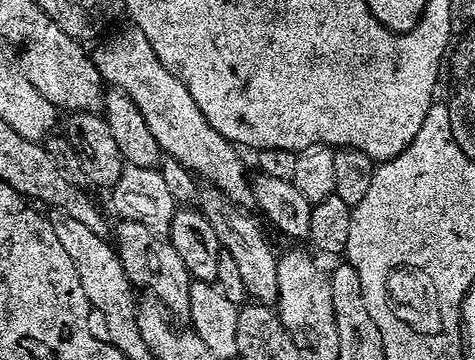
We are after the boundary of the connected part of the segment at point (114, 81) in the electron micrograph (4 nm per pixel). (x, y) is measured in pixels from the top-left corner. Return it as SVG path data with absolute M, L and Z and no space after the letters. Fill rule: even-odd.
M139 30L120 32L109 40L104 40L90 55L100 71L100 79L120 88L135 106L141 111L150 126L150 134L158 142L161 153L168 152L171 159L185 166L201 181L209 180L208 184L220 190L240 188L244 184L244 164L240 161L237 145L218 134L214 126L206 122L202 110L194 102L190 90L174 75L154 54L154 46Z

